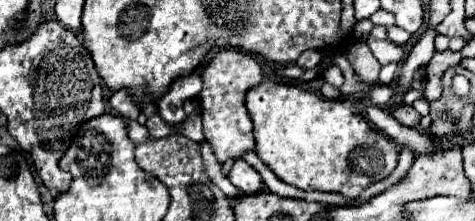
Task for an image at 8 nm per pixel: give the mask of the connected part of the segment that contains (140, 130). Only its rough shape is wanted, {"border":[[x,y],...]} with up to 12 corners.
{"border":[[129,121],[127,131],[135,145],[147,141],[147,127]]}

